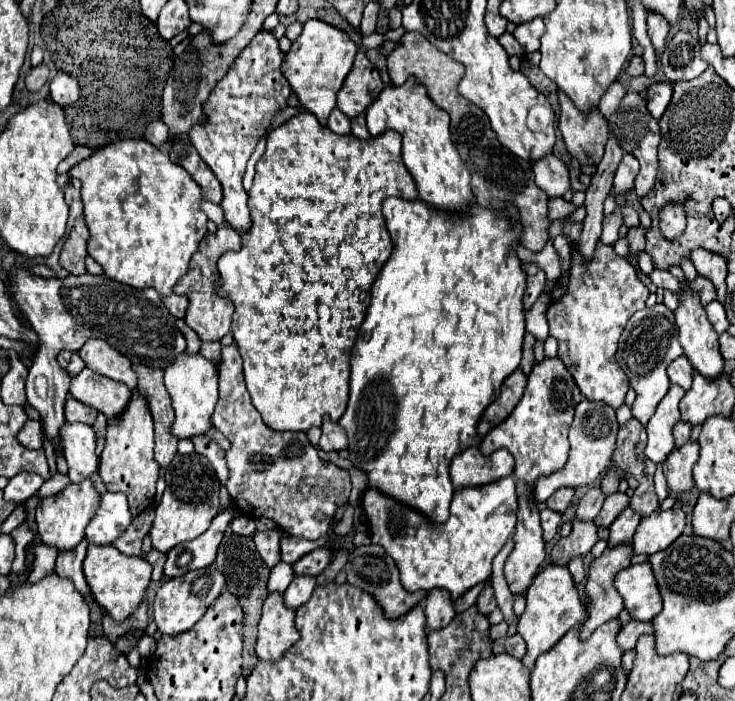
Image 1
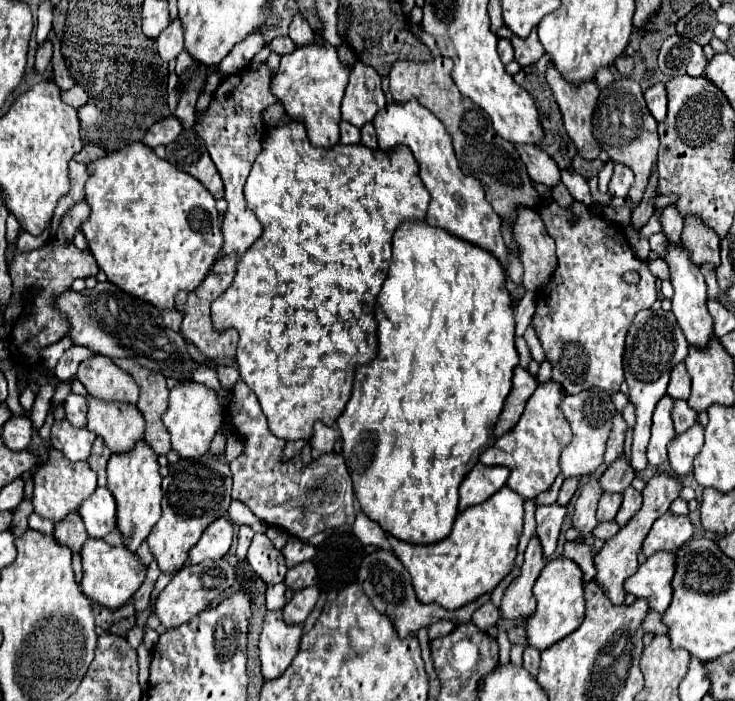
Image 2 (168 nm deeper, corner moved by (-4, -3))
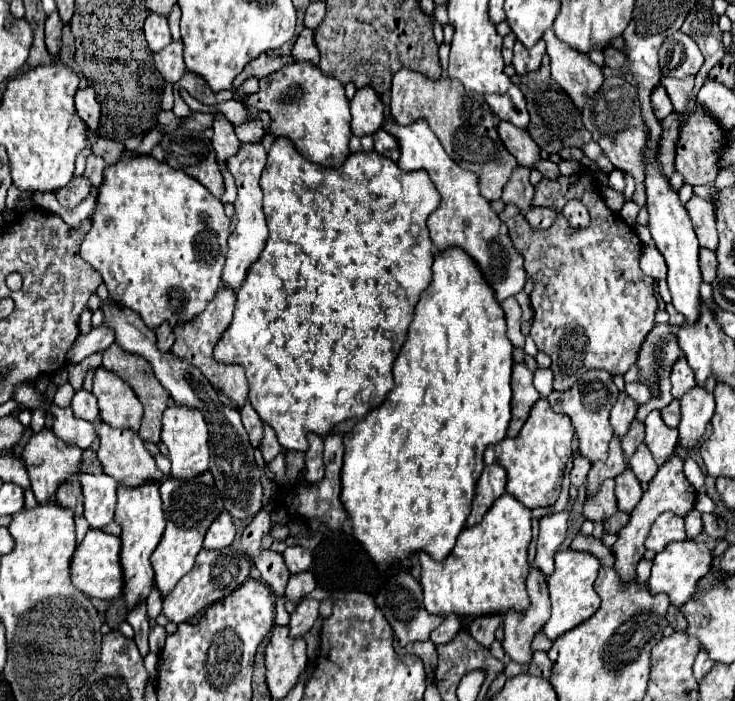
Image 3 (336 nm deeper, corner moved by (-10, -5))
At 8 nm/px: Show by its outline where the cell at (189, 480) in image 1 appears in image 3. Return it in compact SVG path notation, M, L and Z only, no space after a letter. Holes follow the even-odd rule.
M208 470L198 476L192 476L188 480L166 478L160 484L160 496L164 502L166 530L150 560L152 560L152 568L154 568L156 586L160 588L162 596L166 596L178 584L178 580L192 570L194 560L196 560L198 552L202 550L202 540L204 540L210 524L224 512L224 500L216 488L214 476Z

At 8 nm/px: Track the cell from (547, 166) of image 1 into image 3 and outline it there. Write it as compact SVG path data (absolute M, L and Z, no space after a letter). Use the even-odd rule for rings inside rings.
M500 122L498 124L498 134L502 136L502 142L506 144L508 152L512 156L516 156L520 166L532 170L536 166L536 162L542 160L538 144L534 144L534 140L530 138L530 134L526 130L520 130L520 128L514 128L512 124Z

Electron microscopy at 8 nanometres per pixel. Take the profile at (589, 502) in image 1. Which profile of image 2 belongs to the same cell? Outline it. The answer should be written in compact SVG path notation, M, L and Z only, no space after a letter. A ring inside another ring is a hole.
M622 454L616 462L612 462L612 466L606 468L606 472L600 478L600 484L604 492L622 492L624 488L630 486L632 480L634 480L634 468L630 466L626 454Z

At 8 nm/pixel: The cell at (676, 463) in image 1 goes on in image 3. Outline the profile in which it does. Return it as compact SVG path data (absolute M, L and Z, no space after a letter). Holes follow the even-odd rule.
M708 384L706 388L692 388L682 396L682 420L678 426L678 446L690 454L698 444L700 438L706 432L706 426L714 414L714 394L712 386Z

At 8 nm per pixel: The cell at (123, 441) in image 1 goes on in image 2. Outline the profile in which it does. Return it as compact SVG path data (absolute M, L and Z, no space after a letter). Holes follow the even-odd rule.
M138 442L132 454L112 454L108 460L108 490L116 500L116 526L124 538L124 546L134 552L150 534L160 518L160 474L156 454L146 442Z

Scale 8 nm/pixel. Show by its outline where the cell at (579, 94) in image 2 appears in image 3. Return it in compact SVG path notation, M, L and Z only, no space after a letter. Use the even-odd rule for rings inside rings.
M548 28L542 38L546 40L556 84L570 96L574 106L582 110L586 100L590 100L604 82L602 68L592 64L588 56L580 56L580 52L574 52L568 44L562 44L554 36L552 28Z

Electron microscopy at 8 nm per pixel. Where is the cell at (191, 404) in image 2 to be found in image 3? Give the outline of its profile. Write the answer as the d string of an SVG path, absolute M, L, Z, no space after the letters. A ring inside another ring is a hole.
M170 406L162 418L162 442L168 446L168 458L172 462L170 476L174 478L190 478L208 470L210 462L210 448L208 448L208 424L198 408L188 406Z

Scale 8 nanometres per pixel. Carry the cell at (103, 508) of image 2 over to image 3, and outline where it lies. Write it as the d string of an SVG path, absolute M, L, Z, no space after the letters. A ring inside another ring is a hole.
M102 474L82 476L82 494L84 494L84 518L90 528L104 528L114 520L116 506L116 480Z

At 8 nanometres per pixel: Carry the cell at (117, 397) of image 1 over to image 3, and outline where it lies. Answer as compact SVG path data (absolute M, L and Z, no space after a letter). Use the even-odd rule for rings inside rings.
M96 420L94 428L96 428L96 434L100 438L98 460L102 462L102 468L108 476L112 476L118 482L128 484L128 486L138 486L138 484L142 484L144 480L150 480L150 478L158 480L158 482L164 480L162 472L156 468L152 454L146 450L146 446L144 446L144 442L142 442L142 438L138 436L136 430L132 430L132 428L112 428L104 420Z

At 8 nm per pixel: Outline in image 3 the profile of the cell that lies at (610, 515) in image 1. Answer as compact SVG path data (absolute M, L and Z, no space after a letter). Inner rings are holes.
M606 480L598 494L584 504L584 516L592 522L604 522L606 518L618 512L616 494L614 494L614 480Z

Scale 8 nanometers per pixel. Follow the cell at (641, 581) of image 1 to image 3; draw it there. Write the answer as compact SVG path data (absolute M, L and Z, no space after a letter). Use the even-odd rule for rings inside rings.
M694 540L684 542L670 542L662 552L656 554L652 562L652 574L648 578L648 590L652 594L668 594L670 602L680 608L690 596L696 592L696 580L700 580L712 566L712 556L706 544L696 544Z

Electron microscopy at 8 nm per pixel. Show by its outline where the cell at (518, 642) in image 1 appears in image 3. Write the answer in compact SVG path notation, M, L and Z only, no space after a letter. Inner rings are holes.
M534 652L532 654L532 662L528 666L528 674L532 676L540 676L540 678L548 678L550 676L550 660L546 656L546 652Z

